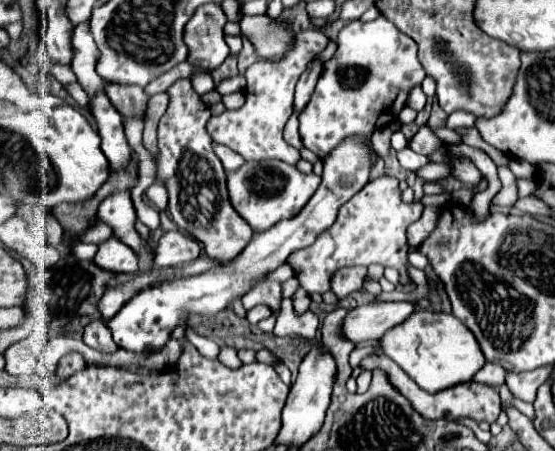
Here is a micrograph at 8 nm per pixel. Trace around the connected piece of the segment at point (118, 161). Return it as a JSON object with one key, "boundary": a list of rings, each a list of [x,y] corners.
{"boundary":[[[104,90],[90,96],[90,112],[96,118],[98,132],[102,138],[102,152],[108,158],[110,168],[114,172],[126,170],[130,166],[134,152],[124,136],[124,120],[118,114],[118,110],[110,106],[110,100],[106,98]]]}

